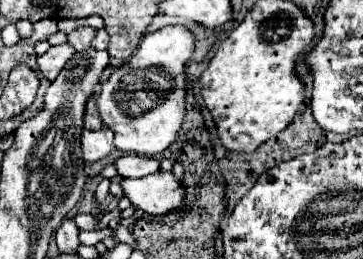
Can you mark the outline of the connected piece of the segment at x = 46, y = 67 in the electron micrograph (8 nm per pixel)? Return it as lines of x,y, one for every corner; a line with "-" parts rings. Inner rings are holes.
64,43
64,45
50,47
44,55
38,55
36,63
38,63
42,75
48,81
54,81
54,77
58,77
58,73
64,69
64,65
68,63
68,59
72,55
74,55
74,47
68,45
68,43

